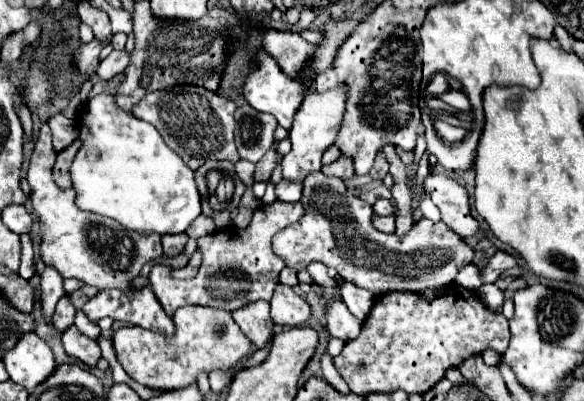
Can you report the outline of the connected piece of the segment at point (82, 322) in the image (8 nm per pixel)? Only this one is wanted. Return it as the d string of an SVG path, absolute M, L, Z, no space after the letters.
M76 311L76 323L74 323L84 335L88 335L90 339L96 339L98 335L100 335L100 327L96 325L96 323L92 323L86 315L84 315L84 311Z

